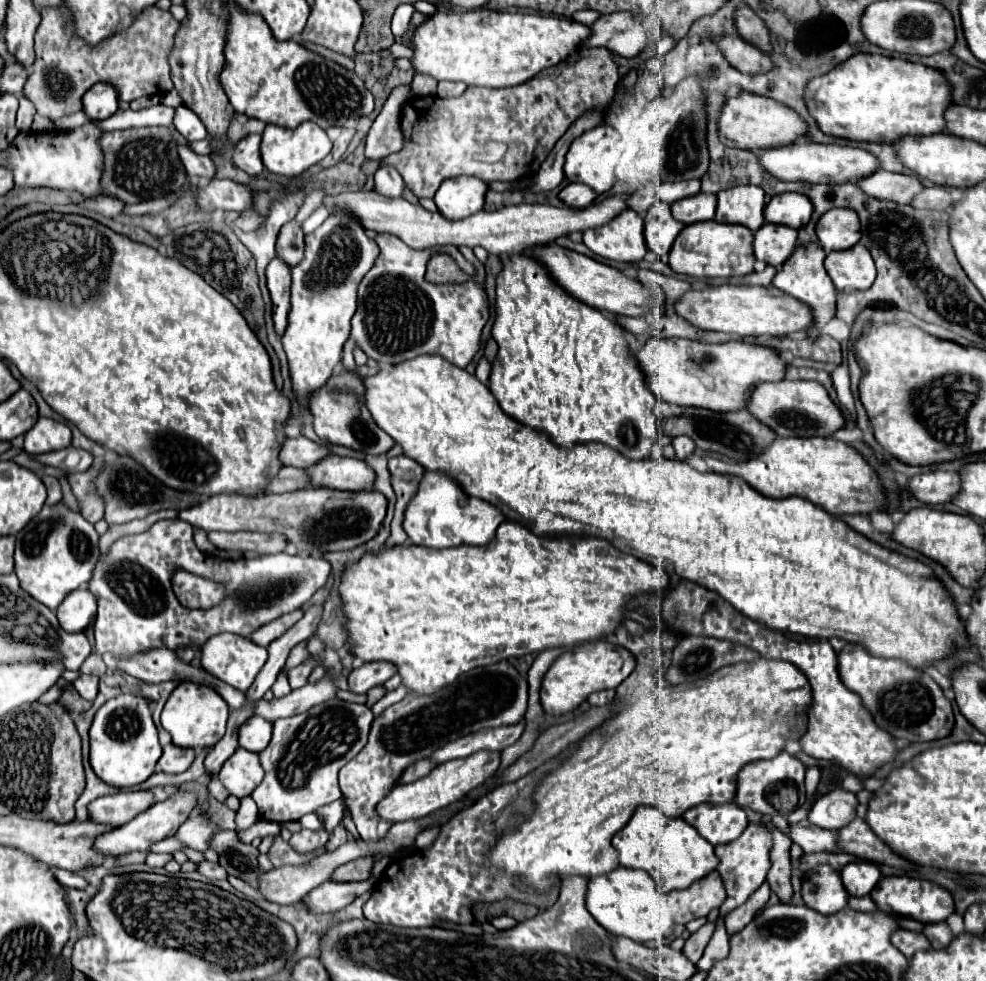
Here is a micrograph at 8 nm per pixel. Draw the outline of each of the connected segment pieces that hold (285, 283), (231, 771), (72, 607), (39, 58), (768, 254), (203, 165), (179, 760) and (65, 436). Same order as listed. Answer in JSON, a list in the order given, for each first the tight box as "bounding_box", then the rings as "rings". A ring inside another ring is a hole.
[{"bounding_box":[266,258,290,336],"rings":[[[274,258],[266,268],[266,284],[272,298],[272,320],[276,334],[282,336],[286,330],[286,316],[290,308],[290,268],[282,260]]]},{"bounding_box":[218,748,264,798],"rings":[[[238,748],[222,766],[218,778],[232,796],[244,798],[250,796],[254,788],[262,782],[264,770],[260,766],[258,754]]]},{"bounding_box":[58,588,96,632],"rings":[[[78,588],[70,592],[58,606],[58,622],[66,632],[84,632],[96,618],[96,598],[86,590]]]},{"bounding_box":[24,6,180,122],"rings":[[[148,6],[126,34],[116,34],[96,46],[86,46],[84,42],[78,42],[78,38],[70,38],[70,26],[66,28],[66,10],[44,8],[42,22],[36,32],[36,62],[32,64],[32,74],[24,84],[24,96],[36,106],[40,116],[56,122],[82,110],[82,96],[96,82],[112,82],[128,102],[140,96],[170,92],[174,84],[170,80],[168,54],[178,26],[180,22],[176,22],[170,12]]]},{"bounding_box":[754,224,798,266],"rings":[[[764,224],[754,234],[754,256],[770,266],[782,266],[796,250],[798,230],[790,226]]]},{"bounding_box":[176,144,216,178],"rings":[[[178,144],[176,150],[178,150],[178,156],[180,156],[180,160],[182,160],[182,164],[190,176],[200,176],[200,178],[212,178],[214,176],[216,168],[214,168],[210,156],[198,156],[196,152],[192,152],[184,144]]]},{"bounding_box":[156,744,196,774],"rings":[[[166,744],[156,770],[166,772],[166,774],[180,774],[190,768],[190,764],[194,762],[194,756],[196,754],[192,748],[178,748],[174,744]]]},{"bounding_box":[24,418,72,454],"rings":[[[38,418],[38,422],[26,432],[24,450],[28,454],[44,454],[70,446],[72,432],[68,424],[52,418]]]}]

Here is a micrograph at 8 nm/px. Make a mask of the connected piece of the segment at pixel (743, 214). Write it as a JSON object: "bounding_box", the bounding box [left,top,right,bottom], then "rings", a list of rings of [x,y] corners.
{"bounding_box":[716,186,766,232],"rings":[[[734,186],[718,192],[716,220],[742,224],[756,232],[764,224],[766,196],[760,186]]]}

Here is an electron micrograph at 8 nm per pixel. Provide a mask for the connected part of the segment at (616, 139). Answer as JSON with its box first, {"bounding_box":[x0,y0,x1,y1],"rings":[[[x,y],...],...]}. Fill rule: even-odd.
{"bounding_box":[564,124,622,194],"rings":[[[600,124],[592,130],[586,130],[580,138],[576,138],[570,144],[570,150],[568,150],[566,162],[564,162],[564,176],[570,182],[582,182],[582,184],[590,186],[596,194],[602,194],[602,192],[610,190],[614,184],[614,170],[616,170],[620,156],[622,156],[620,134],[612,126]]]}

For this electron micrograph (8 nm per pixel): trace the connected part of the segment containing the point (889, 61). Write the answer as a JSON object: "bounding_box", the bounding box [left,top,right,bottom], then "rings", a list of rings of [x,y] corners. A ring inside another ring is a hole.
{"bounding_box":[804,54,950,144],"rings":[[[854,54],[846,62],[834,66],[834,70],[830,70],[828,74],[812,78],[808,82],[804,98],[808,106],[814,108],[814,120],[824,134],[856,142],[892,144],[902,136],[928,136],[946,130],[942,122],[942,110],[946,110],[946,106],[950,104],[950,84],[942,74],[938,74],[938,70],[924,64],[880,54]]]}

